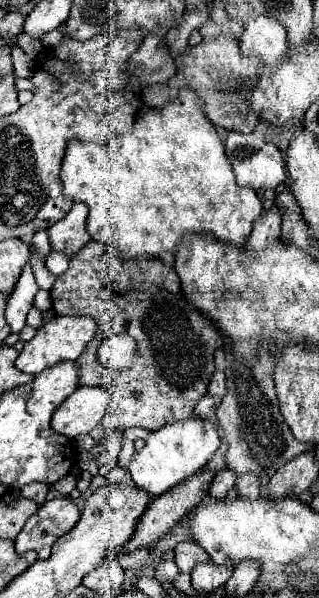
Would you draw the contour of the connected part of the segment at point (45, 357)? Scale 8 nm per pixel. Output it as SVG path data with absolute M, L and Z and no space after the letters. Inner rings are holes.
M54 316L44 328L40 328L36 332L36 336L24 344L18 360L16 360L16 368L26 372L26 374L40 374L46 368L52 368L60 362L68 362L68 360L76 360L86 344L92 340L92 336L96 334L96 322L88 316Z

